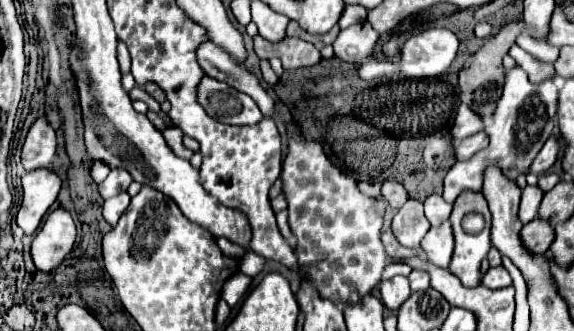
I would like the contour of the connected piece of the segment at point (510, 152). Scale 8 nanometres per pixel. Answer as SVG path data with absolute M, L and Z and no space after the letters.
M520 66L506 70L506 86L494 112L494 124L486 128L486 132L490 134L490 144L486 150L480 150L470 160L460 160L450 168L450 172L444 178L444 194L442 194L444 200L454 204L464 190L482 192L484 172L490 166L498 166L502 174L510 180L516 180L520 174L528 174L536 154L540 152L548 136L554 132L556 100L558 100L558 88L554 86L552 80L542 84L532 84Z

